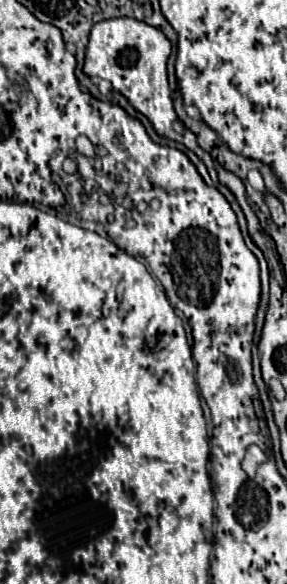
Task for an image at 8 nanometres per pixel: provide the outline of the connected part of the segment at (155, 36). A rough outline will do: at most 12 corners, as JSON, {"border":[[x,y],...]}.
{"border":[[129,17],[91,29],[83,73],[111,81],[159,135],[177,133],[171,43]]}

